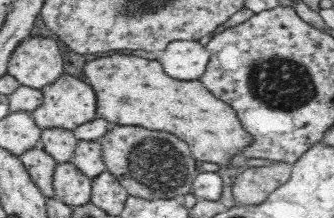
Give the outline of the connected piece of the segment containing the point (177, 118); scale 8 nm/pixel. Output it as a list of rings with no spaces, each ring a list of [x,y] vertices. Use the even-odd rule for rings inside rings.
[[[120,52],[89,62],[85,73],[96,92],[97,116],[116,125],[170,132],[189,145],[198,163],[213,162],[219,168],[229,167],[233,156],[254,141],[230,104],[207,90],[200,79],[171,78],[157,59],[146,60]]]

